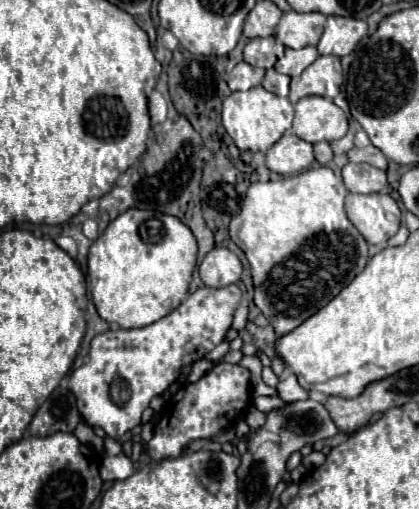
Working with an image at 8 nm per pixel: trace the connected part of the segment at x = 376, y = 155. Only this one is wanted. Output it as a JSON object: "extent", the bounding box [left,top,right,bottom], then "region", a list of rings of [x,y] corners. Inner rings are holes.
{"extent":[348,147,388,171],"region":[[[366,147],[366,149],[352,149],[352,151],[348,153],[348,157],[350,157],[352,163],[364,161],[364,163],[370,163],[370,165],[382,169],[382,171],[388,169],[388,159],[384,157],[382,151],[374,149],[374,147]]]}

